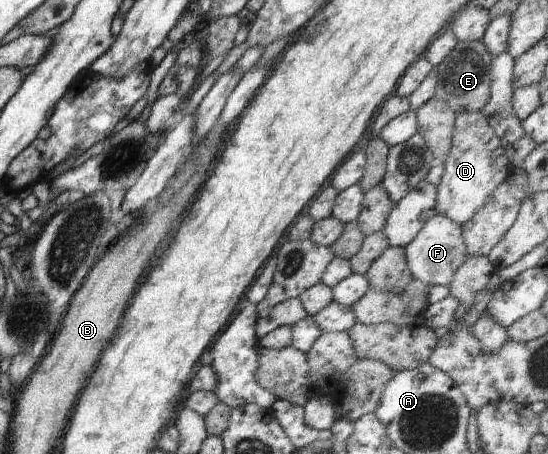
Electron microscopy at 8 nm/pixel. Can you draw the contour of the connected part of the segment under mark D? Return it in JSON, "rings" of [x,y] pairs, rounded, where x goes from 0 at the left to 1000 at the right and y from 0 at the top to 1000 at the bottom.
{"rings":[[[880,244],[834,251],[819,341],[810,355],[810,383],[796,412],[797,471],[814,474],[843,498],[885,452],[900,419],[927,390],[931,366],[911,300],[887,269]]]}

